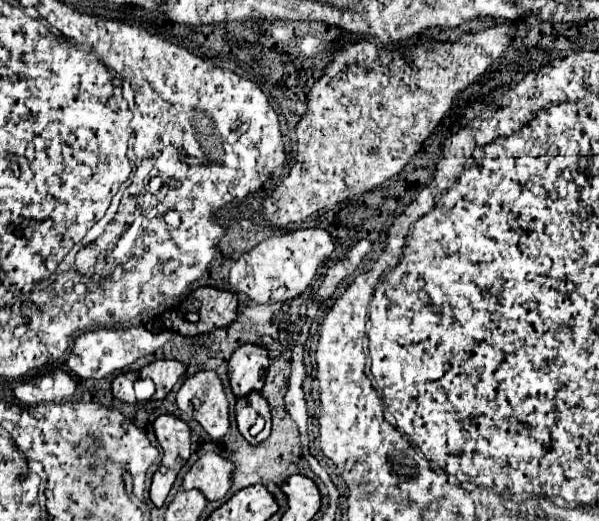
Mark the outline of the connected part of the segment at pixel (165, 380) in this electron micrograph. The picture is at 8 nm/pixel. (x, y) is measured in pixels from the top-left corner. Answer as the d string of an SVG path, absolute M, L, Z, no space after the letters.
M152 361L144 367L144 377L150 377L154 381L158 399L164 399L166 393L184 375L184 371L186 367L180 361Z

